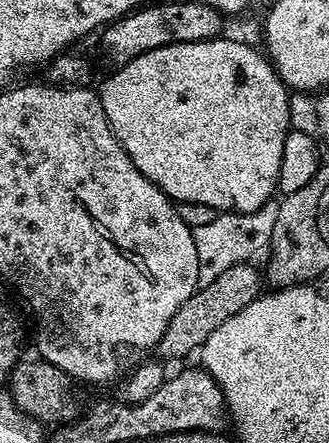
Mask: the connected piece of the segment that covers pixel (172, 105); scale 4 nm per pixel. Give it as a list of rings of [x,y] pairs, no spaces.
[[[215,38],[200,42],[180,42],[179,44],[160,46],[156,50],[148,50],[144,54],[132,58],[132,62],[128,62],[128,66],[109,73],[105,79],[102,88],[100,87],[100,95],[110,129],[114,131],[116,138],[124,146],[128,158],[132,158],[136,170],[140,170],[140,174],[144,174],[144,178],[148,178],[148,182],[152,182],[171,200],[178,204],[200,202],[200,206],[212,206],[215,213],[218,214],[247,213],[263,207],[275,195],[280,174],[280,154],[284,154],[284,138],[292,131],[290,126],[291,93],[282,83],[274,65],[255,45],[246,44],[243,40]]]

